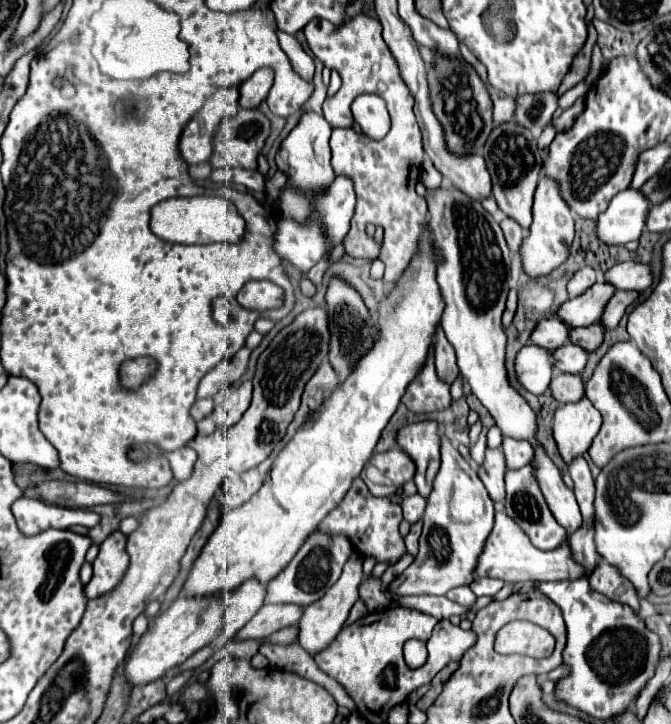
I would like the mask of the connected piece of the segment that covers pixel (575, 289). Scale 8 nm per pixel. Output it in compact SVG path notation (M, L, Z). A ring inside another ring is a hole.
M582 267L570 279L570 283L568 283L568 295L570 297L578 297L578 295L582 295L582 291L586 291L588 287L592 287L596 281L598 281L598 273L592 267Z

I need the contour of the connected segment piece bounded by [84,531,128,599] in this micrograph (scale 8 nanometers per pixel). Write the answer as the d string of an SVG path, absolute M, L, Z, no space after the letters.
M116 531L112 533L106 541L100 543L100 551L98 551L98 557L94 559L94 575L90 579L88 585L84 585L84 593L88 599L96 599L108 591L112 591L126 567L128 567L128 555L126 555L126 537Z

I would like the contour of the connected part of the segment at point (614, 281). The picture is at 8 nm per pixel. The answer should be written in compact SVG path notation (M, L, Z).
M618 263L604 273L604 281L620 291L644 291L652 283L650 267L642 263Z

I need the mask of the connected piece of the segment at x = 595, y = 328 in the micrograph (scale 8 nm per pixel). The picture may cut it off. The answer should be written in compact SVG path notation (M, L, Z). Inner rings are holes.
M592 323L590 327L578 327L570 331L570 343L580 345L584 351L594 351L604 339L604 329L600 323Z

